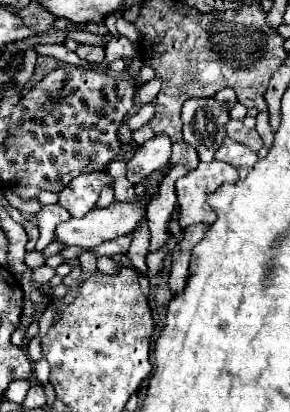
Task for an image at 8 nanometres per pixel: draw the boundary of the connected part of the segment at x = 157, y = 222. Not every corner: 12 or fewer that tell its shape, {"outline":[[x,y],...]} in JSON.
{"outline":[[178,164],[160,184],[160,196],[146,206],[150,252],[166,242],[176,206],[174,182],[188,174]]}

